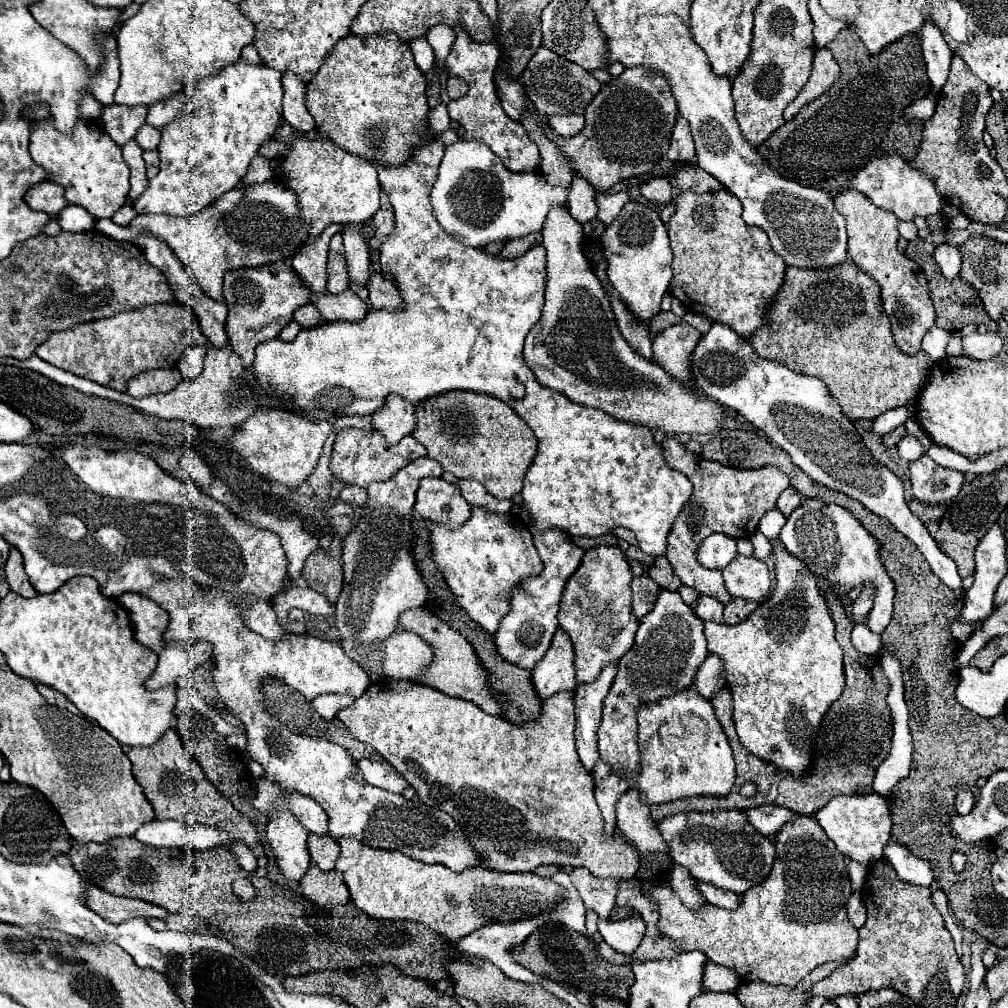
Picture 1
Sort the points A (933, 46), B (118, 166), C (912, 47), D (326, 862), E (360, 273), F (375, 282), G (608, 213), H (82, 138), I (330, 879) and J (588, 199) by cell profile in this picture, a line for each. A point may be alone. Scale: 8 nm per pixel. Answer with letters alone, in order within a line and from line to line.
A
B H
C
D
E
F
G
I
J

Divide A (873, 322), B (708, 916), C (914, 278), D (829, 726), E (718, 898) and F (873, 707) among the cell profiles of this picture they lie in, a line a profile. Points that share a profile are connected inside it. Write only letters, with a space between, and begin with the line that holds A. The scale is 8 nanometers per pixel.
A
B
C
D F
E

